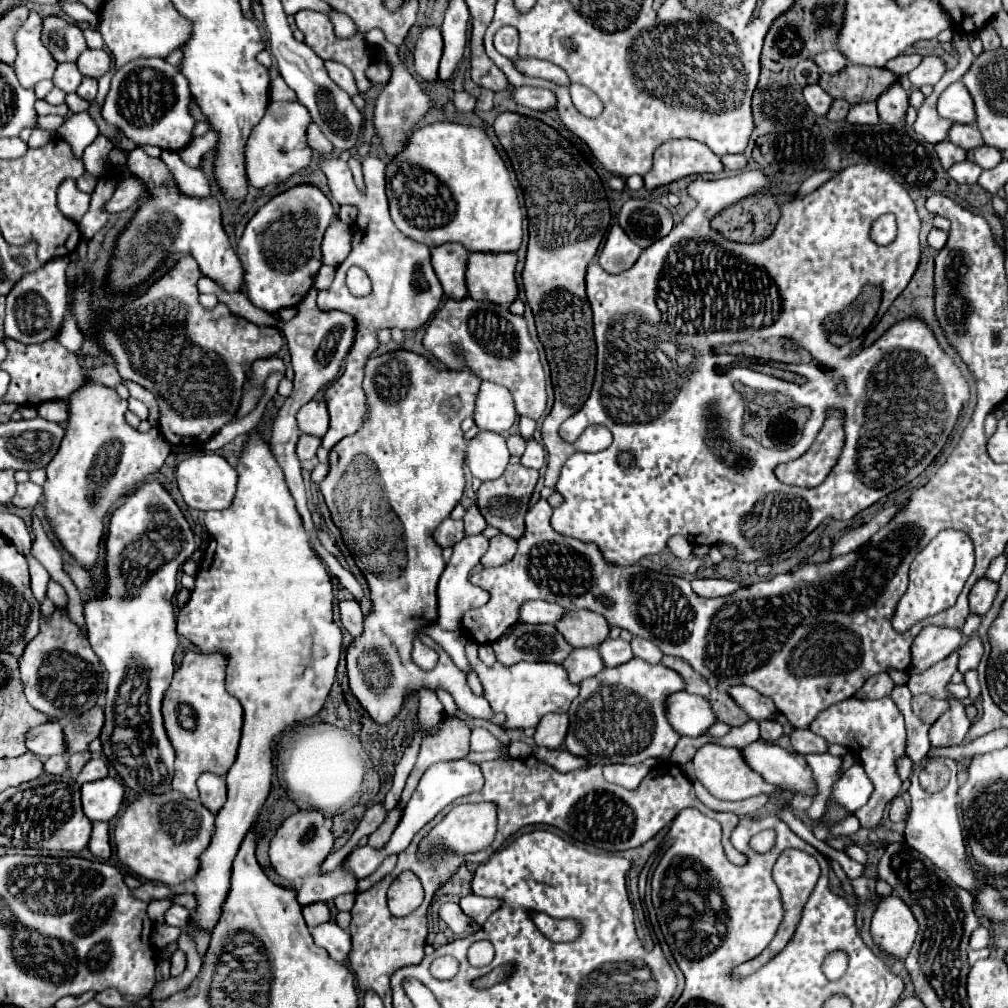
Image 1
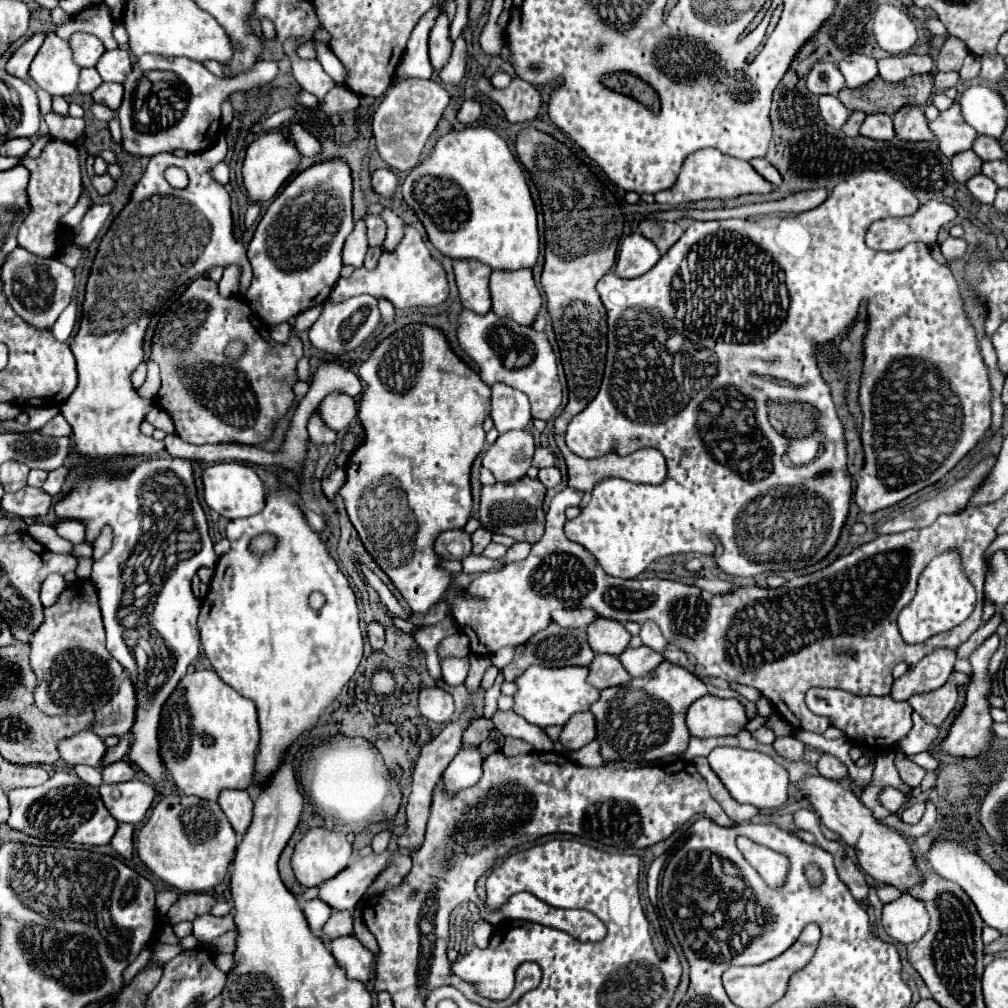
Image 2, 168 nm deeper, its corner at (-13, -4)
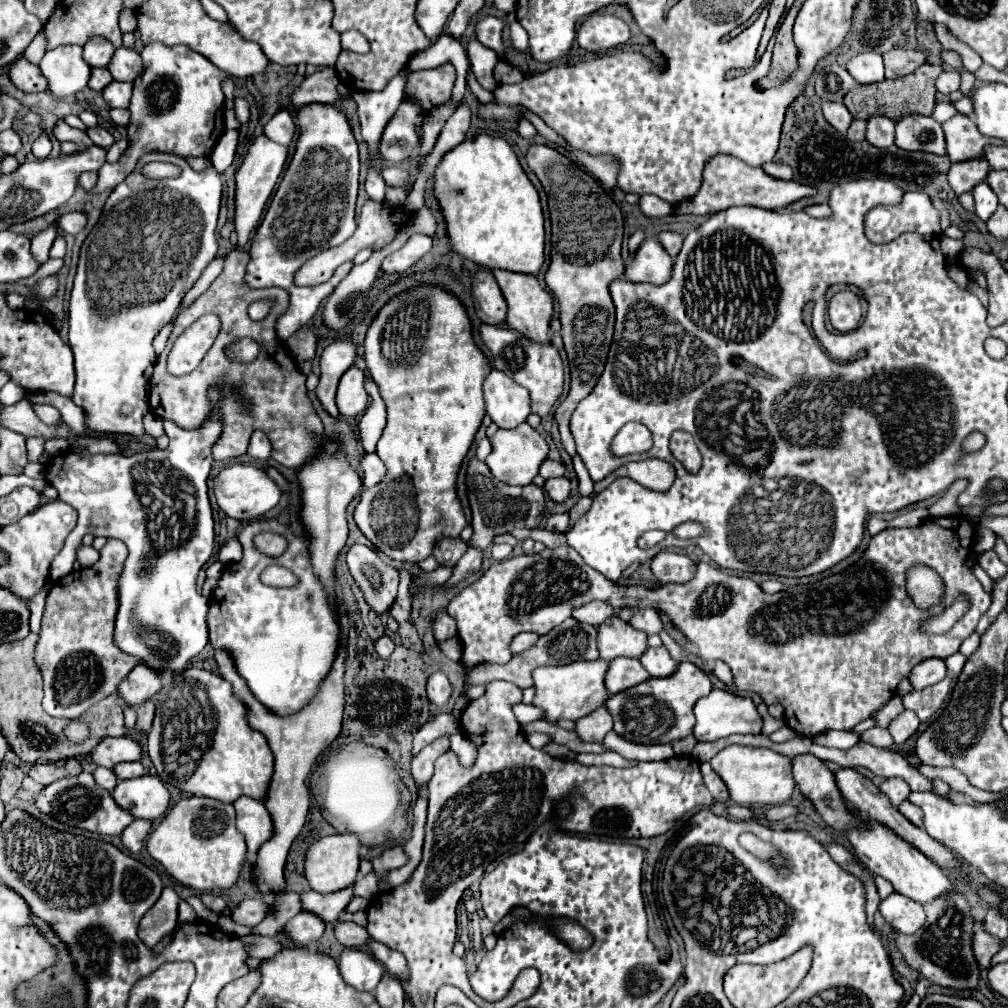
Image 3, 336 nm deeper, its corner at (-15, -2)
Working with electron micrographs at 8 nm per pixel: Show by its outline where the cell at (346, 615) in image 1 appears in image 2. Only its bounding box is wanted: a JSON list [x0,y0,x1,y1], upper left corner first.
[366,622,384,650]

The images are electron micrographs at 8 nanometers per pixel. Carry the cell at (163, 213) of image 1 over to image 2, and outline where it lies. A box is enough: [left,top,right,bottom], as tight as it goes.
[60,138,252,460]

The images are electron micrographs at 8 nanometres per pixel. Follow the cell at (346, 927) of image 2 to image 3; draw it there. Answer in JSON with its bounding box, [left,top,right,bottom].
[336,922,370,948]

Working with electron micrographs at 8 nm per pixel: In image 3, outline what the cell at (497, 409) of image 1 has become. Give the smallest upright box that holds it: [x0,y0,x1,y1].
[484,368,530,428]

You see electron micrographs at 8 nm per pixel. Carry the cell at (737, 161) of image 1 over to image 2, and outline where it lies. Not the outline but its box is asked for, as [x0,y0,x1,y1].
[750,158,782,186]

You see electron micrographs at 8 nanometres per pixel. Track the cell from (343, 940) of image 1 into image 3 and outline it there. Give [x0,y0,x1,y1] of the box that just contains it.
[338,950,384,992]

